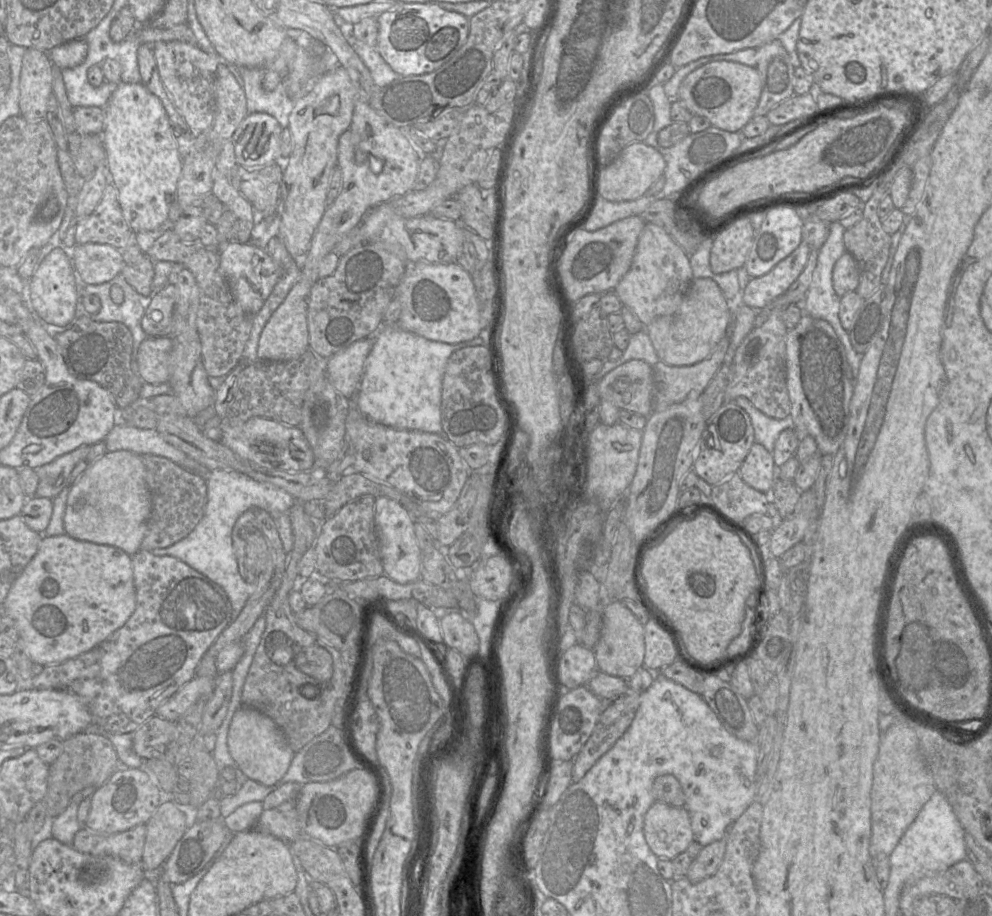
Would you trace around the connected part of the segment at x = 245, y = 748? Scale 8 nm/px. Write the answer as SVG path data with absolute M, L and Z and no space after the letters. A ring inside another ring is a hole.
M244 705L232 717L227 745L239 769L249 779L265 786L276 784L286 774L295 754L281 729L270 717Z

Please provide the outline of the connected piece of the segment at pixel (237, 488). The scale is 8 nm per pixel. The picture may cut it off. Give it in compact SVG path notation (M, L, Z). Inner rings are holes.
M214 469L202 476L207 481L207 505L200 522L182 540L150 552L156 556L175 557L219 584L230 599L235 620L249 599L248 586L239 572L232 544L232 529L236 520L252 507L263 509L270 515L288 513L296 500L272 484L255 481L237 471Z

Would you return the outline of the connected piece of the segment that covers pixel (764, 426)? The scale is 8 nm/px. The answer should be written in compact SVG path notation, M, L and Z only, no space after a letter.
M739 396L734 400L750 416L755 442L763 445L769 452L773 452L779 434L785 429L794 429L794 422L789 416L775 419L758 410L746 397Z

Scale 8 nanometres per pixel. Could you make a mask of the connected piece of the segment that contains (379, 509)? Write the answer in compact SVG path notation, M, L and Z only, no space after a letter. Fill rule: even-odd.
M379 497L375 498L374 521L384 575L399 584L408 584L421 579L422 551L416 540L410 513L396 501Z

